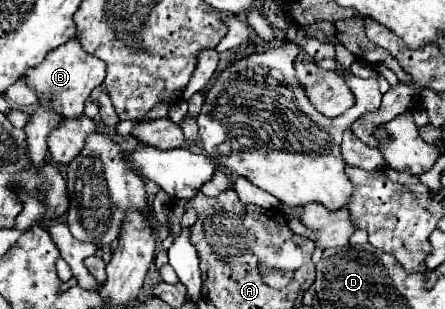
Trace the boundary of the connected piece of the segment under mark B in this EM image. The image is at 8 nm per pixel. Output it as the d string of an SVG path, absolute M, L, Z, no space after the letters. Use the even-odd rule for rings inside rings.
M70 39L62 47L48 53L48 57L36 69L28 69L28 73L22 79L38 93L38 101L46 109L52 109L62 117L78 117L84 111L84 101L90 97L94 87L104 83L104 77L104 61L100 61L94 55L88 55L76 39Z

